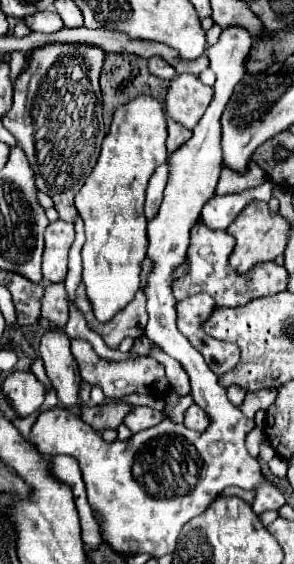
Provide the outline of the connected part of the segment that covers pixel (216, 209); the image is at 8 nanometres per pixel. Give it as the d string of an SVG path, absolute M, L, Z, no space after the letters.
M266 181L264 185L248 189L244 193L214 195L204 203L204 209L200 211L200 223L208 229L226 229L252 199L268 201L272 197L272 187L274 183Z

